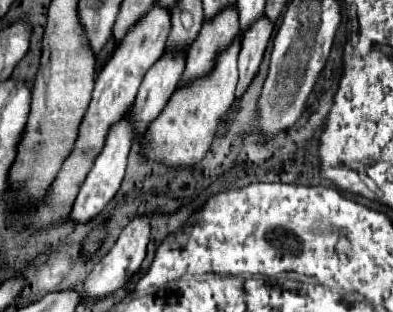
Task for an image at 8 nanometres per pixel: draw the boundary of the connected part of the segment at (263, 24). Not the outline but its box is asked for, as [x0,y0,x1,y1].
[235,16,273,100]

